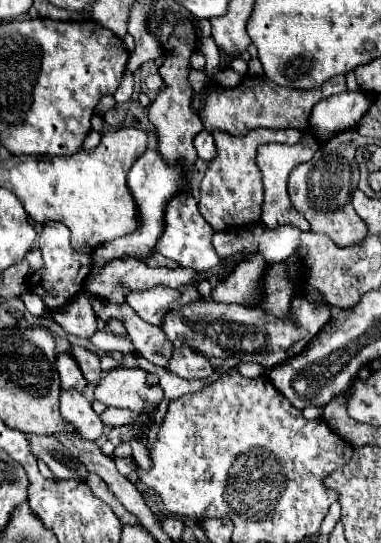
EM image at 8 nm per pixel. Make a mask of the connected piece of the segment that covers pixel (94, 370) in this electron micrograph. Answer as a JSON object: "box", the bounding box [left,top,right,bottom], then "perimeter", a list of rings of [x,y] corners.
{"box":[67,345,101,385],"perimeter":[[[71,345],[67,349],[67,353],[71,353],[71,357],[77,361],[83,377],[87,379],[87,383],[91,385],[97,385],[99,379],[101,379],[101,367],[99,367],[99,355],[85,349],[85,347],[77,347],[77,345]]]}

